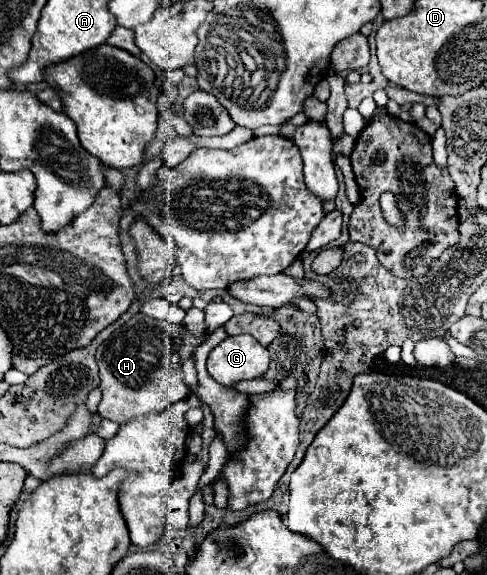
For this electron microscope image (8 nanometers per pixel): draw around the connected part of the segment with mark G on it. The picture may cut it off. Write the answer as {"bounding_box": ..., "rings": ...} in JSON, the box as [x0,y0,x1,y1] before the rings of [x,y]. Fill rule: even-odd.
{"bounding_box":[207,334,269,386],"rings":[[[239,334],[227,336],[207,358],[209,376],[223,384],[233,386],[241,380],[253,380],[267,372],[269,352],[253,336]]]}

